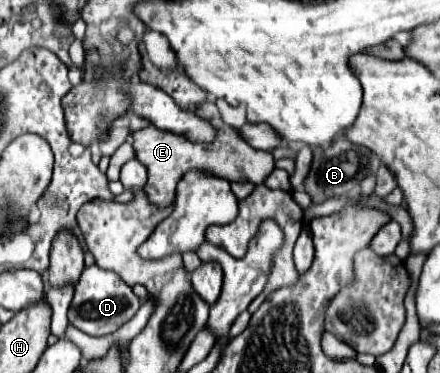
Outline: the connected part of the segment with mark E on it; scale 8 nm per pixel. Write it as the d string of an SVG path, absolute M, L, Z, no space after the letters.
M204 102L194 110L200 118L206 118L214 130L216 130L216 138L212 142L190 142L186 136L168 132L168 130L160 130L154 124L148 124L142 130L136 130L132 134L134 138L134 150L136 150L136 158L146 166L148 172L148 180L146 180L146 194L148 198L158 204L158 206L168 206L168 202L173 202L176 196L176 187L180 178L192 170L192 168L202 168L202 170L210 170L216 176L228 178L232 182L254 182L254 184L262 184L266 180L266 176L274 170L274 156L270 152L260 152L252 146L248 146L240 132L228 124L222 122L222 116L216 108L214 102Z

